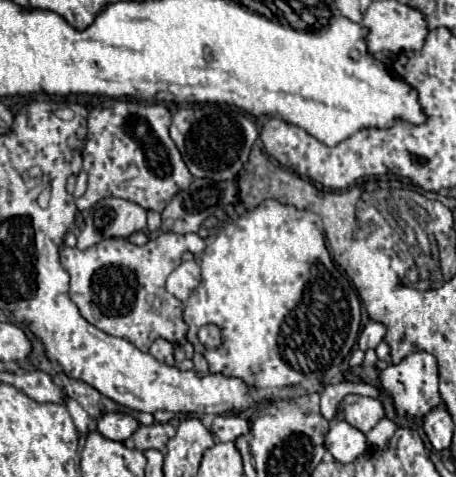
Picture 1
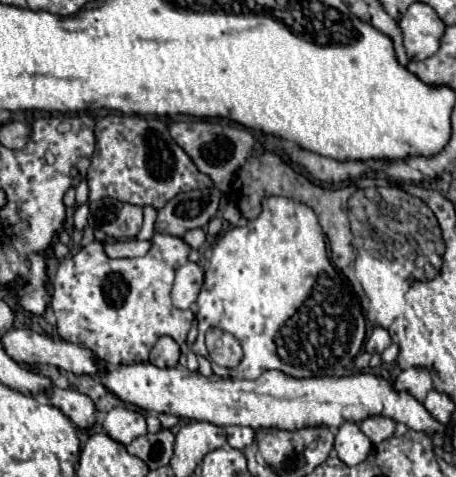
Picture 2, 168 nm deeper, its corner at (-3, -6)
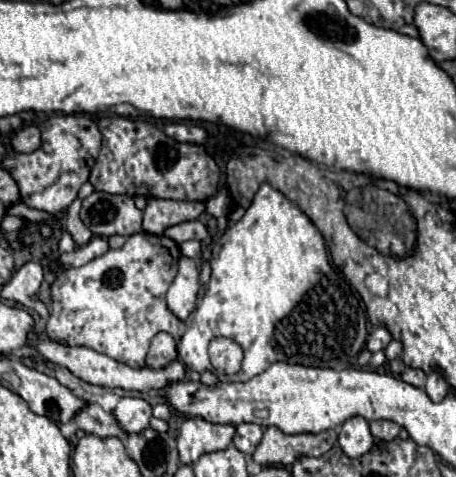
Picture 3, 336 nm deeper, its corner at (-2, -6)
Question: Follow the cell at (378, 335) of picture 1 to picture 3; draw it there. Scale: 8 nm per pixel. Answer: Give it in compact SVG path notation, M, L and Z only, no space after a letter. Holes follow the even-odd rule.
M377 327L367 339L367 349L373 351L373 353L381 351L381 349L385 349L389 345L389 341L391 341L391 333L385 327Z

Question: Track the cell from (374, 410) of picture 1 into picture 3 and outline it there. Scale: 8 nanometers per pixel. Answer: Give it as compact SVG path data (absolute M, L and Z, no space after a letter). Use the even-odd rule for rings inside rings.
M371 421L371 433L377 437L377 439L383 439L383 441L393 441L395 437L399 437L399 431L401 431L401 425L393 423L393 421Z

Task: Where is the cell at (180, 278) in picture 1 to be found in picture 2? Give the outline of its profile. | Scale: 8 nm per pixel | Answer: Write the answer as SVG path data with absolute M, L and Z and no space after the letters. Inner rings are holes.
M186 263L176 271L172 287L172 303L178 309L190 309L196 303L196 297L204 285L204 271L196 263Z

